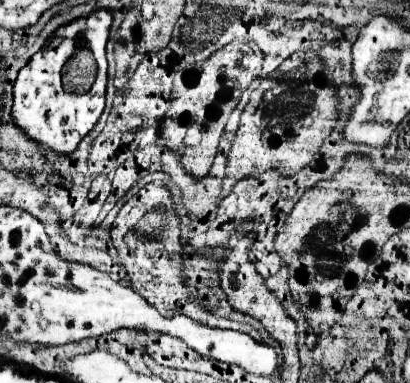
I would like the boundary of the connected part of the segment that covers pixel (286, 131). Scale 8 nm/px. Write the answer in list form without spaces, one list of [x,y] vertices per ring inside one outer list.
[[[313,50],[295,52],[251,92],[229,150],[227,178],[233,182],[247,176],[257,178],[269,168],[291,176],[313,160],[339,120],[337,86],[327,84],[325,72],[327,66]]]

